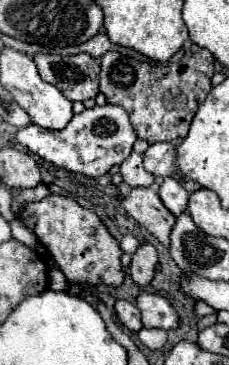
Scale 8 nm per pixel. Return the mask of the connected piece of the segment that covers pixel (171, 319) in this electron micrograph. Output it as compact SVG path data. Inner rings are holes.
M140 293L138 297L138 309L142 313L142 325L146 329L178 329L180 325L180 317L178 311L160 295L152 295L152 293Z

